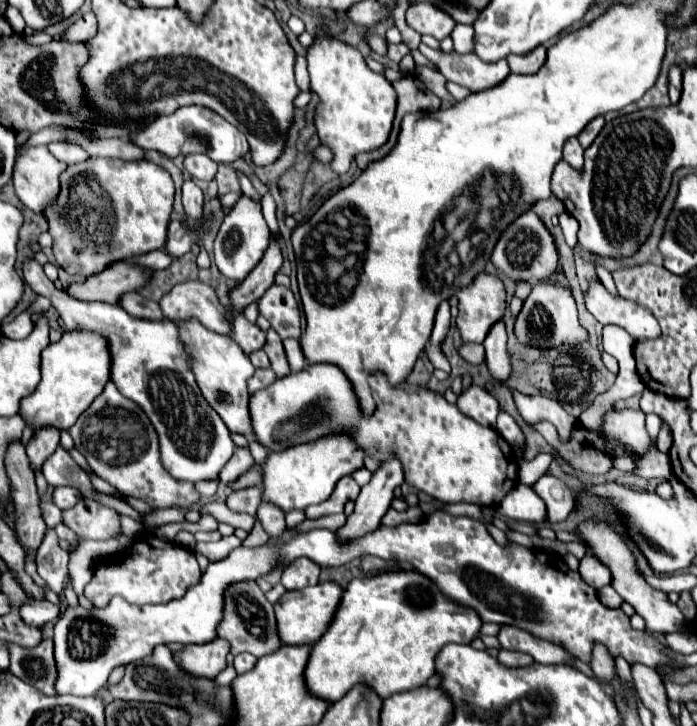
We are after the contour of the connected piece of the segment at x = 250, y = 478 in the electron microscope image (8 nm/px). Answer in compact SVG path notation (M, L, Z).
M254 466L252 472L244 474L242 480L238 480L236 484L230 484L230 488L246 488L246 486L258 486L260 484L260 466Z

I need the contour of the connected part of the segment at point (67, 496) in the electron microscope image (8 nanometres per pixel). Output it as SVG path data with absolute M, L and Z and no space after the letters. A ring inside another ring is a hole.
M60 486L60 488L54 488L54 504L58 508L72 508L78 500L82 498L82 494L76 490L76 488L70 488L70 486Z

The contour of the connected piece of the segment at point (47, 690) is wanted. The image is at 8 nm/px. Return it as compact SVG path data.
M46 638L34 648L22 648L18 644L8 644L10 654L10 670L20 676L20 680L32 684L44 694L54 694L54 680L56 680L56 664L54 664L54 648L52 640Z

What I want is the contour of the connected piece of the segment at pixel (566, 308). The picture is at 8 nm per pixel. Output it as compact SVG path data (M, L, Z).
M540 282L534 284L532 292L522 304L522 310L516 318L514 324L514 334L520 344L532 346L538 350L550 350L550 348L560 348L560 346L572 346L578 348L584 342L588 342L588 332L580 324L578 318L578 308L572 298L572 292L568 286L554 284L554 282Z

